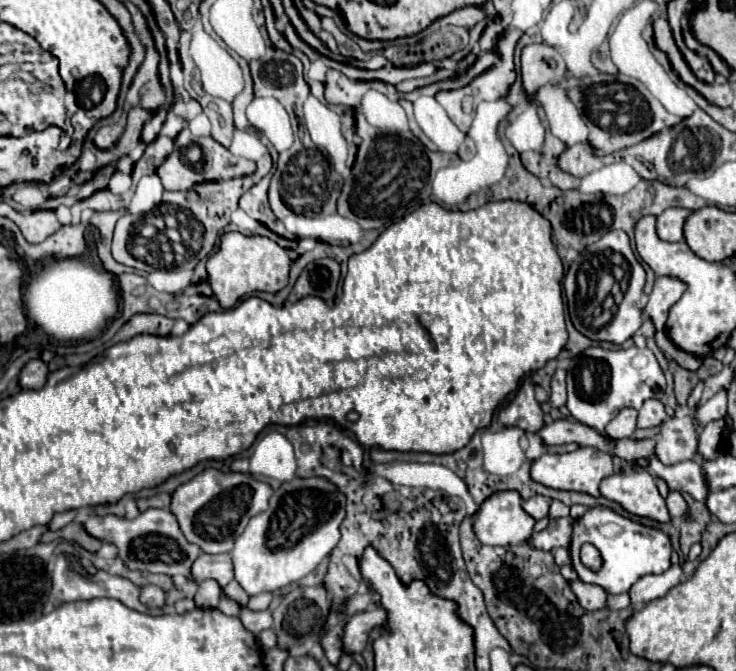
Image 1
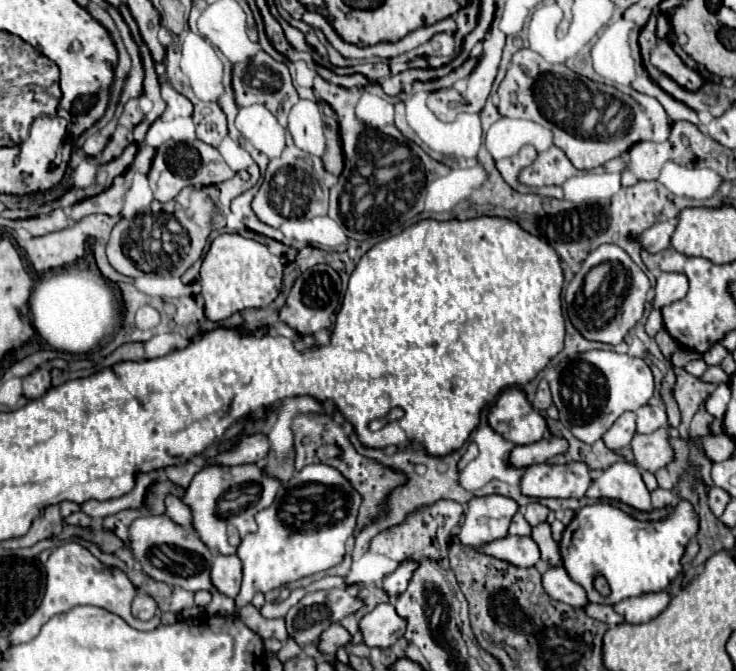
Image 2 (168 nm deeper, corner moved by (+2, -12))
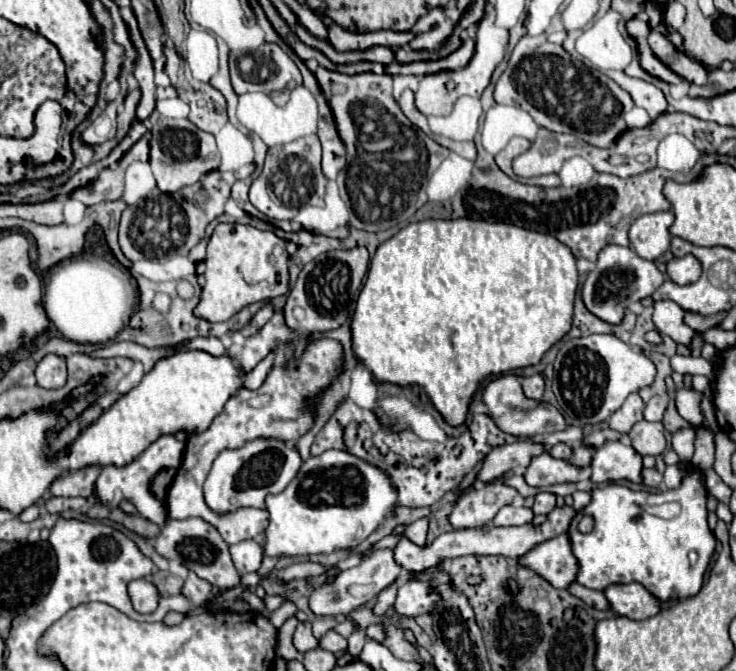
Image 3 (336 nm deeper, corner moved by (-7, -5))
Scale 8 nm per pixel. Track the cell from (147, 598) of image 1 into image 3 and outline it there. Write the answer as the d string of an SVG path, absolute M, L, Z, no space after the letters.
M137 579L137 581L131 581L127 585L127 591L129 591L129 599L131 599L135 611L153 613L157 609L159 591L153 583L149 583L145 579Z

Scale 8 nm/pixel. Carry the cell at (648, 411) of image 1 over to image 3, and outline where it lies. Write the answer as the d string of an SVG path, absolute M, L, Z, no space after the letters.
M655 395L655 397L651 397L647 401L643 415L645 415L647 421L661 421L663 419L663 413L665 413L665 407L667 407L667 401Z

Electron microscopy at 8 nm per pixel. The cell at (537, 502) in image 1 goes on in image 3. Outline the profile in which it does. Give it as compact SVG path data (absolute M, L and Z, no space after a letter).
M537 493L533 513L535 515L547 515L555 507L555 495L553 493Z

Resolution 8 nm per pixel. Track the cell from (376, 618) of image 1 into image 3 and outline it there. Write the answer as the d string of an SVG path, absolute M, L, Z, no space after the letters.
M407 581L399 587L395 611L405 617L417 617L421 613L433 611L433 607L441 601L441 595L435 591L433 581Z

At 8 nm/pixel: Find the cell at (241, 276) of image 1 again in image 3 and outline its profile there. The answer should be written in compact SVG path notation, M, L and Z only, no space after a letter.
M219 223L209 239L205 263L207 263L205 285L201 289L197 307L193 309L195 317L205 319L205 321L227 321L241 307L253 301L265 301L277 295L285 295L289 289L289 255L285 251L285 241L277 237L273 231L261 231L251 225L241 225L241 223Z

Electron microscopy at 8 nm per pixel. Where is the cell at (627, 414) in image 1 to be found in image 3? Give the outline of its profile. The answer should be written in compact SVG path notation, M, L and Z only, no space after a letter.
M631 393L625 399L625 403L609 417L609 427L619 433L627 433L631 425L635 425L635 421L641 421L641 419L643 419L643 401L639 393Z

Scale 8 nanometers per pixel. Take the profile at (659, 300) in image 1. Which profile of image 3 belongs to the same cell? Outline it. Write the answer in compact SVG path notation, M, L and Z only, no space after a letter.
M685 255L685 257L673 257L667 263L667 275L671 281L677 285L689 285L695 283L701 275L701 263L695 255Z

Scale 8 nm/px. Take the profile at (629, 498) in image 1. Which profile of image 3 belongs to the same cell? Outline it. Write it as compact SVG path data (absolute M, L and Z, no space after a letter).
M605 441L593 453L591 481L607 483L607 481L629 479L629 481L639 483L641 469L643 469L641 455L635 453L631 445L623 445L621 441Z

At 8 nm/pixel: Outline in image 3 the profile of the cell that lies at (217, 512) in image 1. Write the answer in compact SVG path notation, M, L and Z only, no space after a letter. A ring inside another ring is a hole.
M255 439L247 441L239 449L225 449L215 459L207 481L205 481L205 501L213 511L233 511L237 507L265 507L265 497L269 493L281 493L289 481L297 475L301 467L301 455L293 445L287 445L279 439ZM253 457L255 457L255 473L253 473Z

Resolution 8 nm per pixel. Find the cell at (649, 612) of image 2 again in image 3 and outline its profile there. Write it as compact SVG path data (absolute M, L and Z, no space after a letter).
M615 583L603 589L611 611L629 619L647 619L659 611L659 601L639 583Z

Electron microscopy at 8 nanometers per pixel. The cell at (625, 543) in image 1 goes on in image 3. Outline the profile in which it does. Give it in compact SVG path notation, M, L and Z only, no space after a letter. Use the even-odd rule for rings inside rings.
M689 465L681 485L673 489L673 501L681 503L679 517L659 519L635 501L629 487L617 483L597 487L591 503L575 515L569 527L571 549L579 563L577 581L599 591L611 583L637 581L659 601L681 601L697 595L703 587L703 575L717 545L717 539L707 525L707 489L701 469ZM583 515L591 515L595 519L595 527L587 535L577 529ZM689 551L697 551L699 555L695 567L689 565Z

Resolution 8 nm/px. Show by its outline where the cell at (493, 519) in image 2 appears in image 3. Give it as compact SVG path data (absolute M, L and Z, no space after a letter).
M501 481L487 483L483 489L467 489L453 503L449 521L455 529L479 527L491 521L503 505L513 503L515 495L517 491Z

